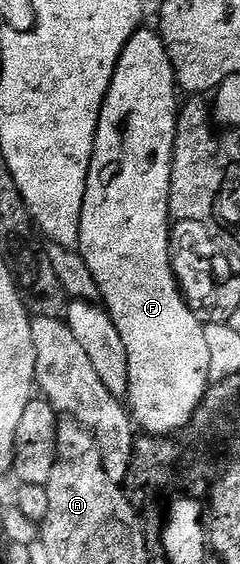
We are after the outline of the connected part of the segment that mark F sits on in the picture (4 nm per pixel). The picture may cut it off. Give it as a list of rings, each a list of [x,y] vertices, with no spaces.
[[[140,29],[130,38],[128,45],[124,45],[124,51],[120,53],[120,61],[112,73],[111,87],[107,91],[106,100],[103,101],[102,112],[98,118],[98,128],[94,138],[92,149],[92,161],[88,169],[88,181],[84,193],[84,205],[80,217],[80,237],[77,250],[82,260],[92,269],[92,277],[96,277],[96,285],[102,294],[101,302],[106,312],[112,317],[116,329],[120,329],[120,341],[124,341],[124,349],[128,353],[128,381],[130,393],[128,396],[128,410],[133,422],[145,434],[152,436],[172,436],[182,427],[189,425],[191,417],[202,404],[210,382],[210,362],[208,361],[208,341],[204,341],[204,325],[192,313],[192,309],[186,304],[182,294],[182,288],[178,280],[174,278],[174,264],[170,262],[170,178],[172,177],[172,161],[174,160],[174,138],[178,128],[178,112],[180,102],[180,88],[174,81],[172,61],[166,52],[166,46],[157,30]]]

